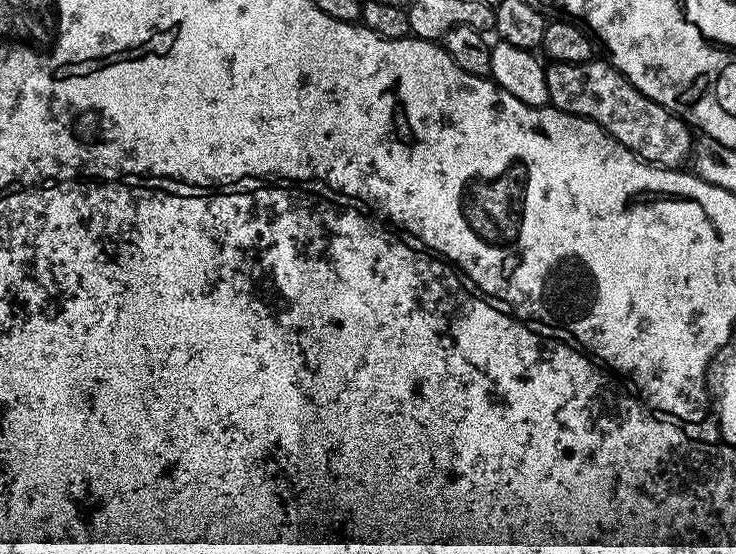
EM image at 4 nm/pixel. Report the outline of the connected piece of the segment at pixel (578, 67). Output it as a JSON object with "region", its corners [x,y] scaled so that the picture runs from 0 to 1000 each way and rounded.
{"region":[[[806,105],[798,116],[750,112],[740,121],[739,132],[749,193],[804,217],[845,256],[851,271],[882,296],[924,303],[936,294],[943,274],[943,245],[935,218],[868,166],[825,106]]]}

